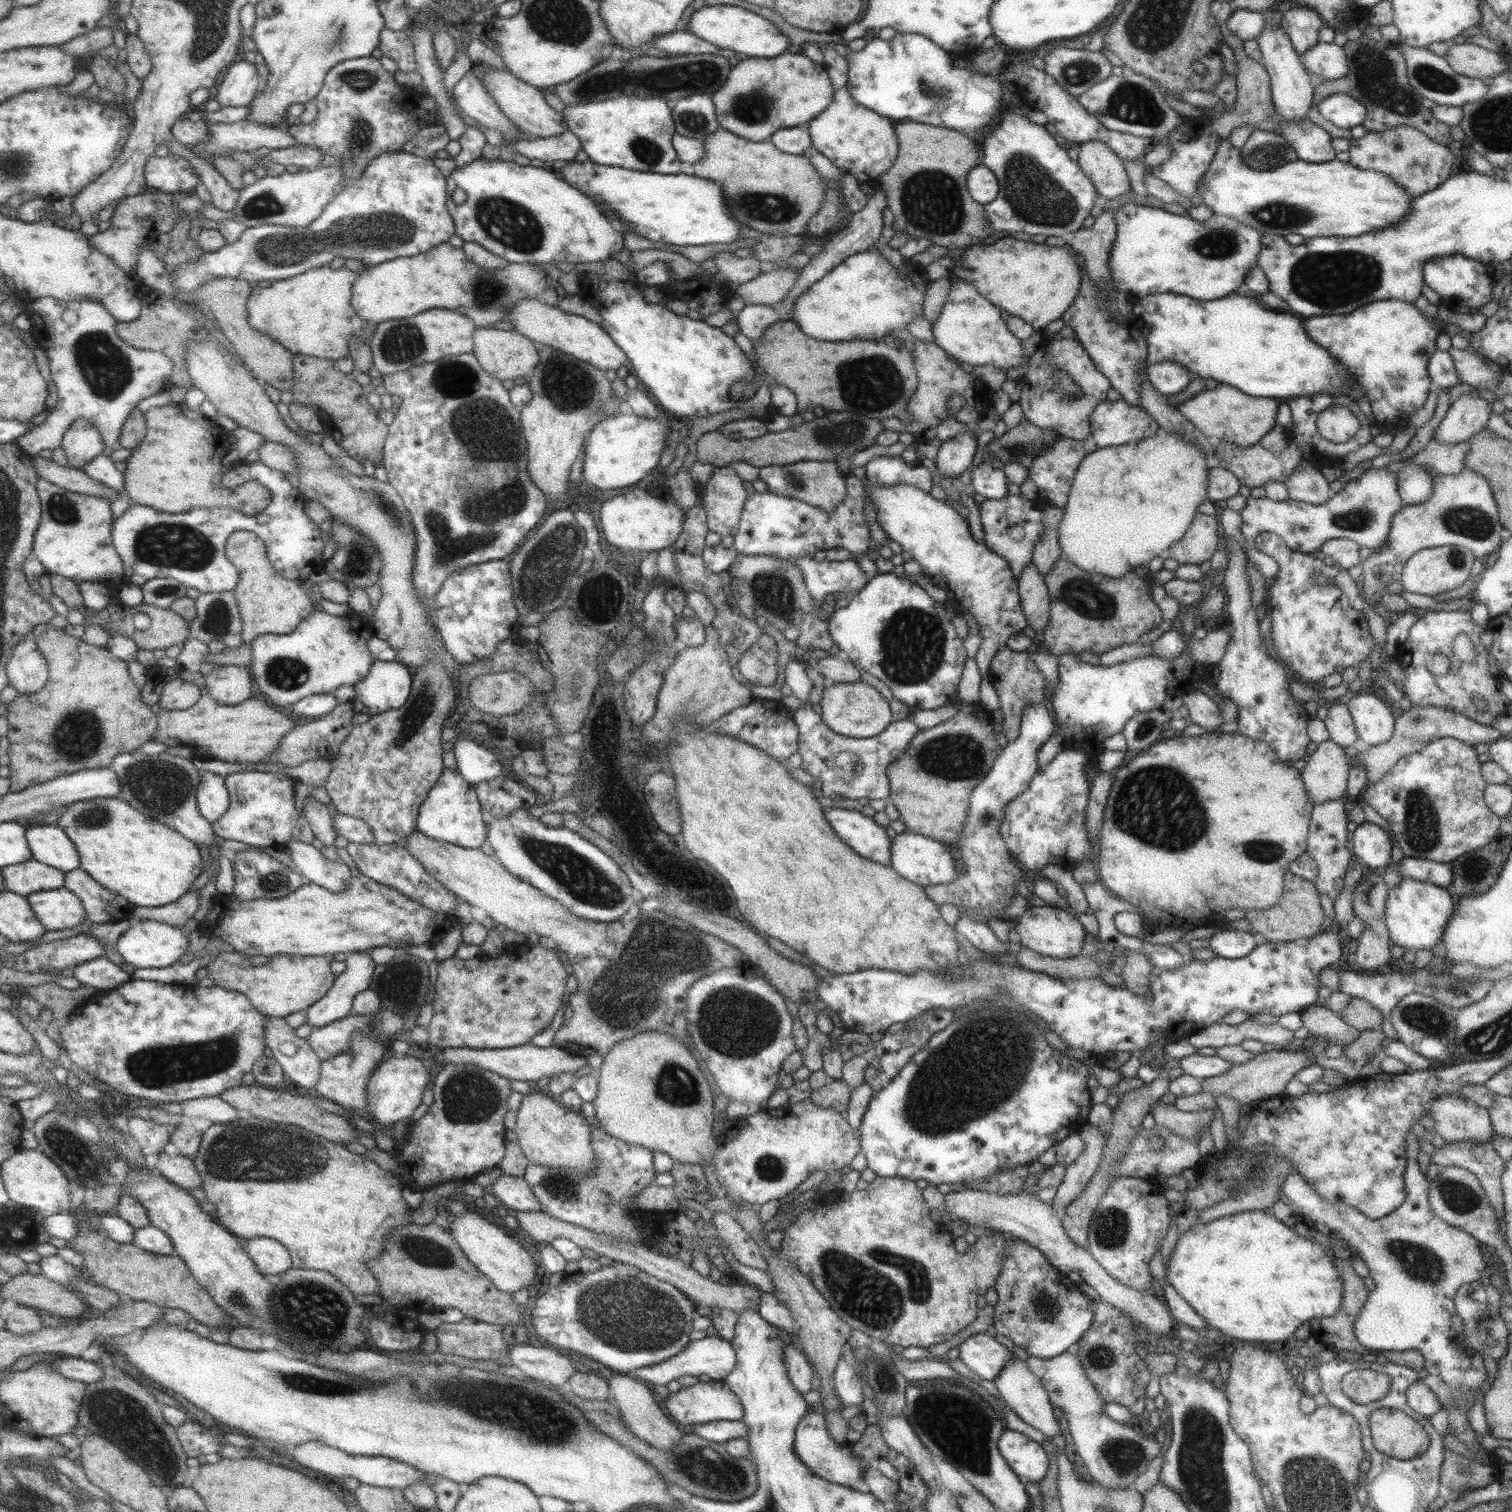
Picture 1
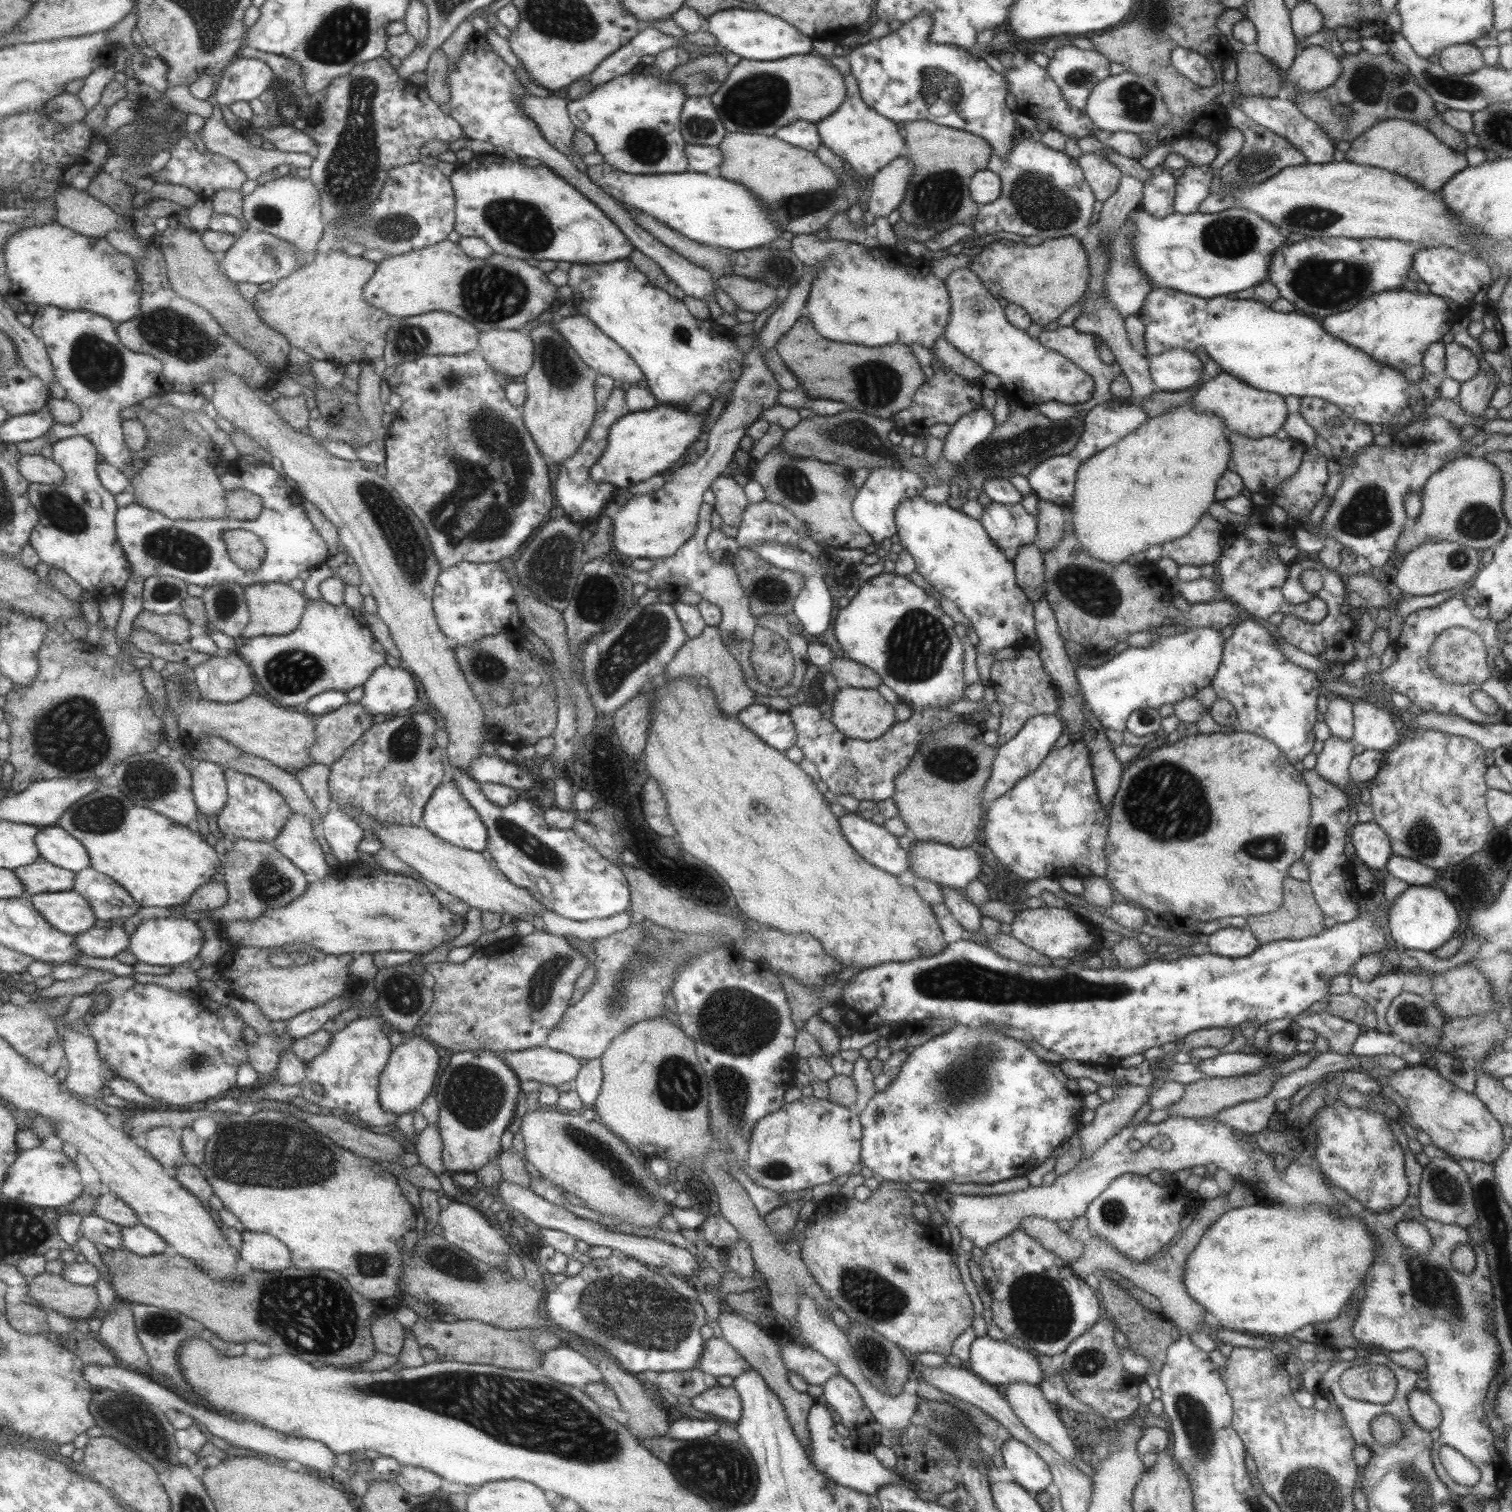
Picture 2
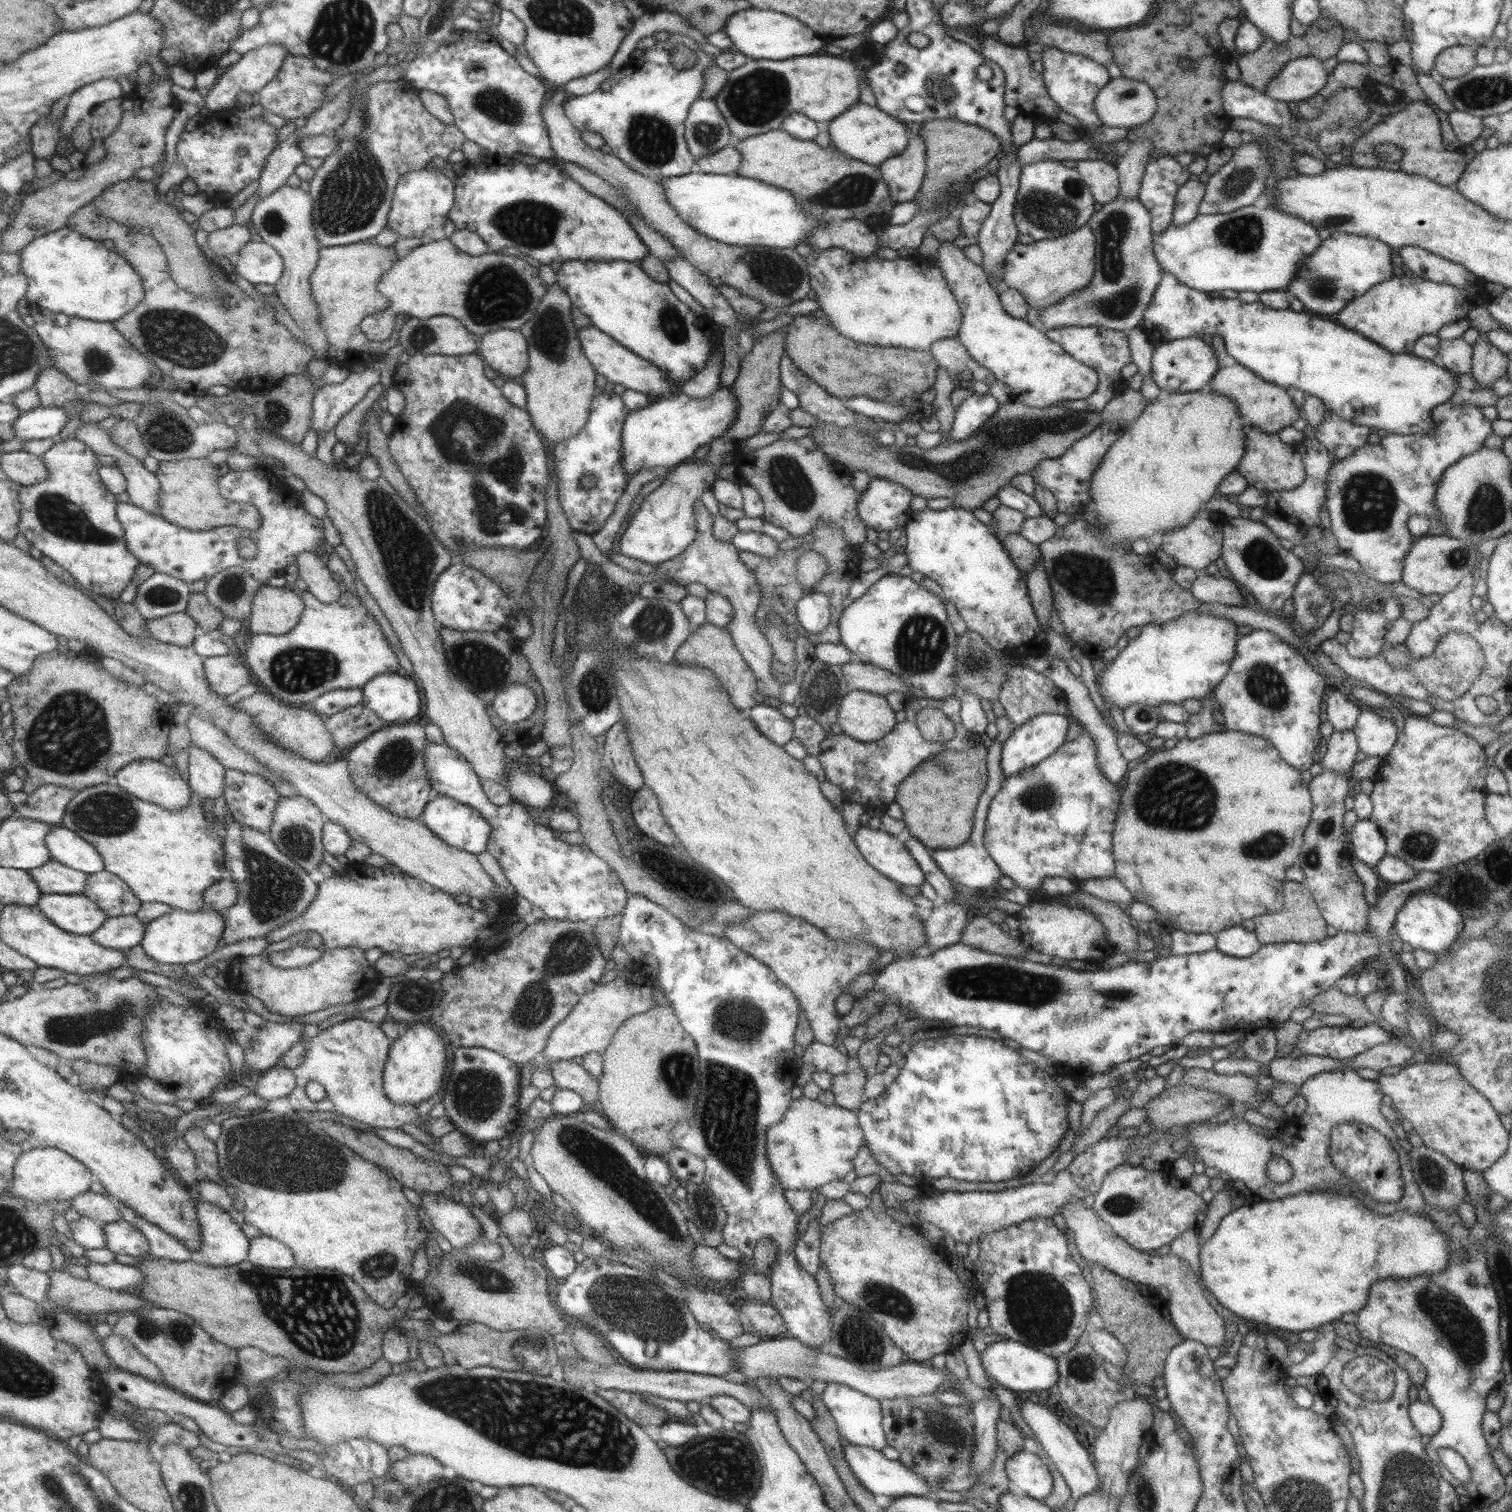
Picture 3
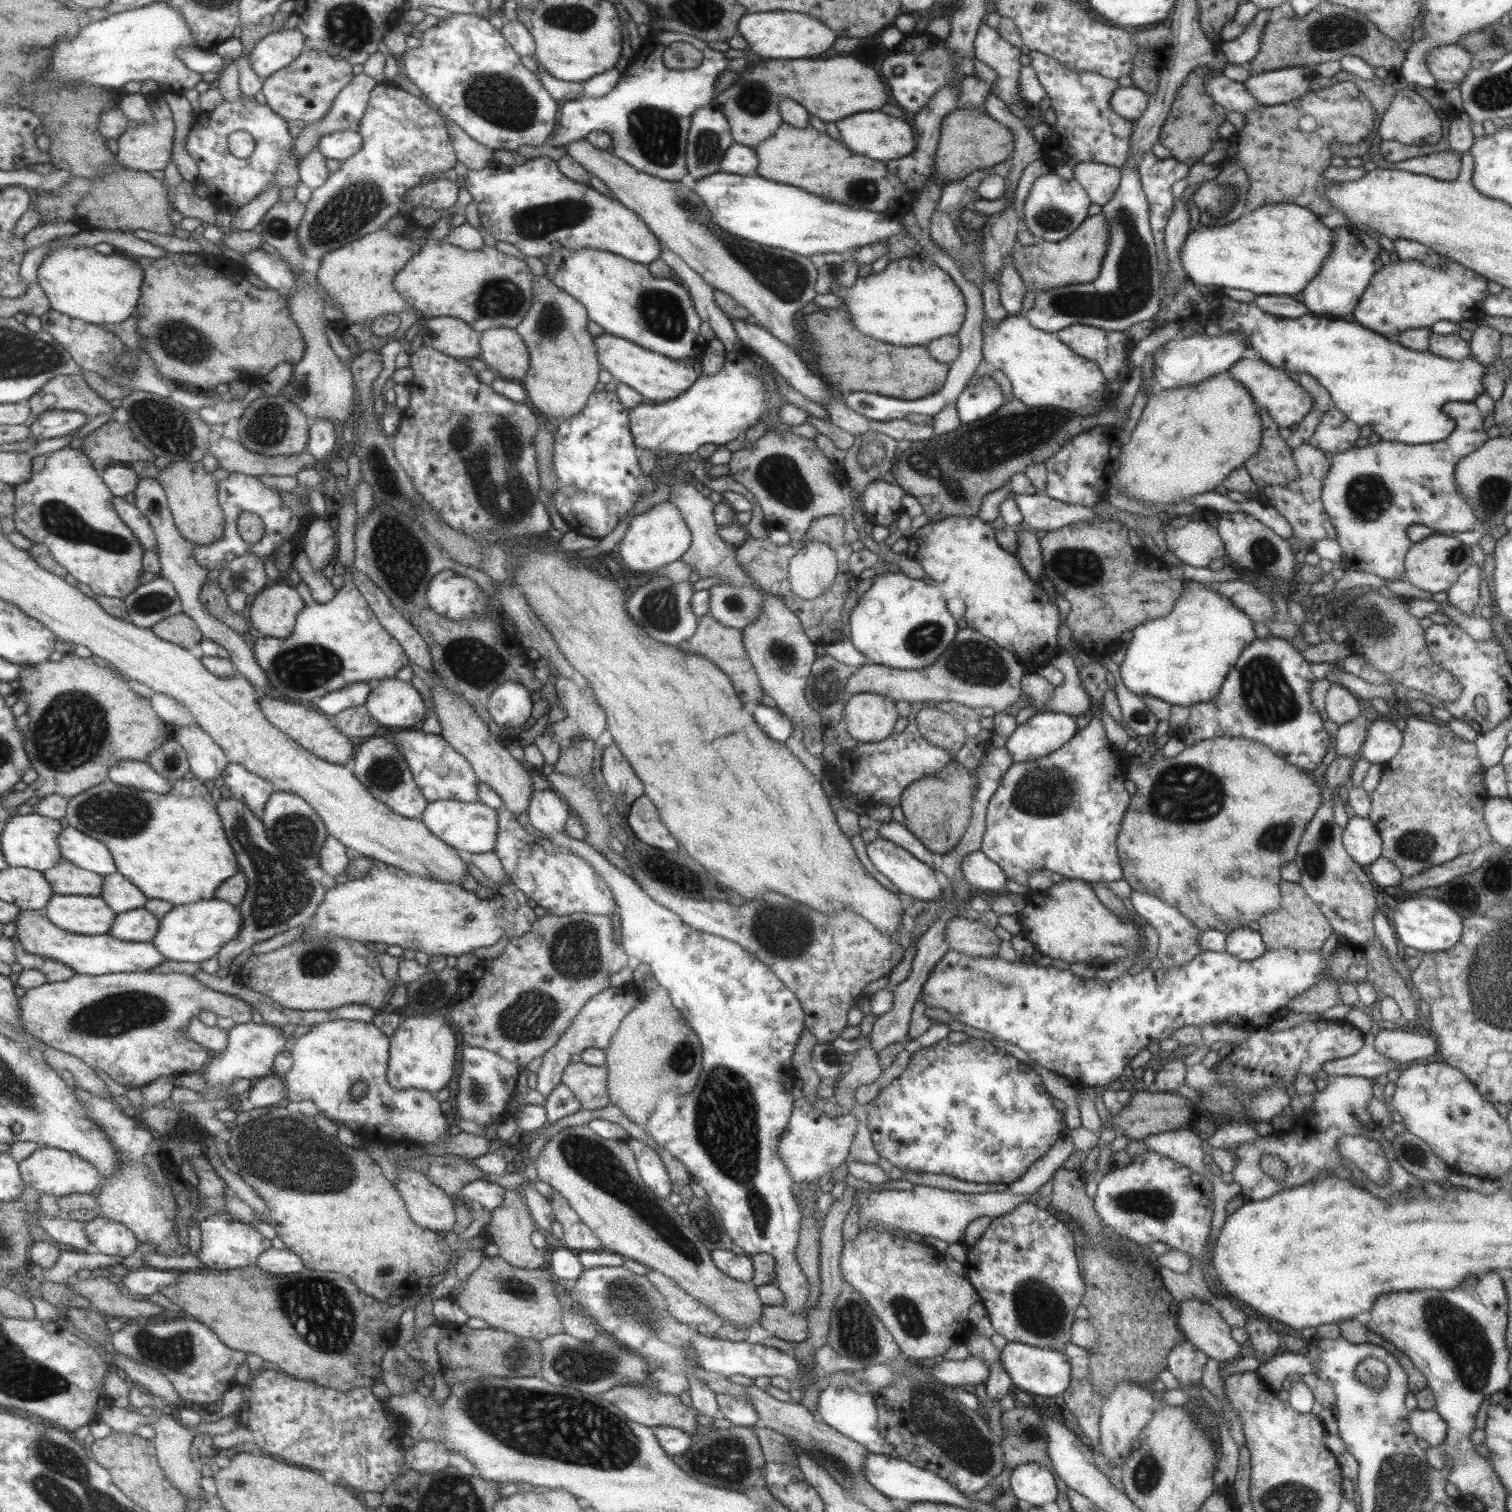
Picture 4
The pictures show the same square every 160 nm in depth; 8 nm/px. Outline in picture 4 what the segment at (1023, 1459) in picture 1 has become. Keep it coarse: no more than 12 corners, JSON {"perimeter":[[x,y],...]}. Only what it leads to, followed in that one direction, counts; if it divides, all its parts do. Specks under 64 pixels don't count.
{"perimeter":[[1035,1462],[1013,1468],[1010,1489],[1033,1507],[1057,1496],[1053,1474]]}

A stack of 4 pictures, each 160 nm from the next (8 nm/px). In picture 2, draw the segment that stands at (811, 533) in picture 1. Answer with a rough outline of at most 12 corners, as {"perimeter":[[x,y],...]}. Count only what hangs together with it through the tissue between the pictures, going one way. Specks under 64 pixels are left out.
{"perimeter":[[769,500],[748,504],[734,539],[797,546],[810,530]]}

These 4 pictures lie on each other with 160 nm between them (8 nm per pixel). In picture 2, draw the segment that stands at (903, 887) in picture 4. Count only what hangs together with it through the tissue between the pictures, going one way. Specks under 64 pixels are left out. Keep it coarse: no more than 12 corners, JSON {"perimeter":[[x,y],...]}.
{"perimeter":[[855,812],[838,817],[853,850],[895,876],[908,870],[908,852],[883,825]]}

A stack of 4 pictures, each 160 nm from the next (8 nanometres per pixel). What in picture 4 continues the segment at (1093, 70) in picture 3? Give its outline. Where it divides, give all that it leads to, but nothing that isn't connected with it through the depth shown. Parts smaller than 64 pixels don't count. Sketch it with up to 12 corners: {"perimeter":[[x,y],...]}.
{"perimeter":[[1042,52],[1029,65],[1056,116],[1045,162],[1121,169],[1131,120],[1118,82]]}

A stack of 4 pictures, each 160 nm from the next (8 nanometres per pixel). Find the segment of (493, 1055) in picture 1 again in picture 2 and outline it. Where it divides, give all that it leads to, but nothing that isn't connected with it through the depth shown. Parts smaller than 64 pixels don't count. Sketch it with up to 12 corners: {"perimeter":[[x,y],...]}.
{"perimeter":[[545,1046],[494,1052],[520,1081],[572,1085],[582,1060]]}

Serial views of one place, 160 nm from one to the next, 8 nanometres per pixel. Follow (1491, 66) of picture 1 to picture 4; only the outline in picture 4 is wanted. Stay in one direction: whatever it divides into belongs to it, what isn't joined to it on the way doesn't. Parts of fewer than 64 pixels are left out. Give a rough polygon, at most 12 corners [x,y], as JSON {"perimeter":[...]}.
{"perimeter":[[1457,44],[1432,48],[1426,58],[1435,80],[1459,84],[1472,54]]}

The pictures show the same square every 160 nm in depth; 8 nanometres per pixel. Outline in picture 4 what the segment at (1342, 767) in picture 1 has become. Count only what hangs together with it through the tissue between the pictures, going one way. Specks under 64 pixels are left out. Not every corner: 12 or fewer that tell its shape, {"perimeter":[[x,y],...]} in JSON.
{"perimeter":[[1362,715],[1339,725],[1332,741],[1336,756],[1354,758],[1369,721]]}

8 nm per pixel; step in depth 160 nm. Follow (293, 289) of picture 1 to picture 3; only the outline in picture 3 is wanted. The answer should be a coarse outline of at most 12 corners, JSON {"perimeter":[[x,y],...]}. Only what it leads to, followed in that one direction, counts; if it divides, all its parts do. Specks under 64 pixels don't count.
{"perimeter":[[393,246],[322,248],[311,275],[326,363],[369,363],[396,345],[361,332]]}

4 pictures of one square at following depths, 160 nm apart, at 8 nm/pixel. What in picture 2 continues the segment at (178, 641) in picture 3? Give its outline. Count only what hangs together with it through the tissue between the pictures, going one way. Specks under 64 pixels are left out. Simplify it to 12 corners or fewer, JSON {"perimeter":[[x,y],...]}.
{"perimeter":[[145,609],[134,628],[144,628],[169,642],[192,639],[191,623],[179,613]]}

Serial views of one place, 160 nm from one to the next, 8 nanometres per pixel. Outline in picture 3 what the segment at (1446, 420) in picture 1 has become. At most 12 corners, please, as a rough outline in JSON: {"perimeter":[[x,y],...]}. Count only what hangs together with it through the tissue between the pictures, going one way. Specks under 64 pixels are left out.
{"perimeter":[[1490,342],[1472,347],[1470,375],[1479,389],[1506,377],[1509,360]]}

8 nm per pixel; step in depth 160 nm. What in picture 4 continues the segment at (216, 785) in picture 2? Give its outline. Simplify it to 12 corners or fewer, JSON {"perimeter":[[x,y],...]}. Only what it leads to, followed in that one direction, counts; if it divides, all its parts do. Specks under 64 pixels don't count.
{"perimeter":[[199,724],[176,728],[191,772],[214,781],[228,754]]}

